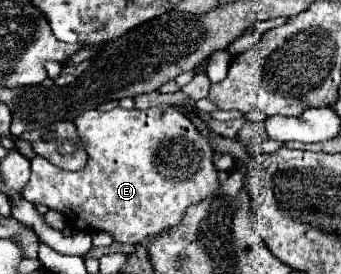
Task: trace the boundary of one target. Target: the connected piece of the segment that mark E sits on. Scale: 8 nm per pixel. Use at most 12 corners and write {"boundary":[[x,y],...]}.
{"boundary":[[179,109],[75,119],[79,171],[31,161],[23,197],[139,243],[219,187]]}

